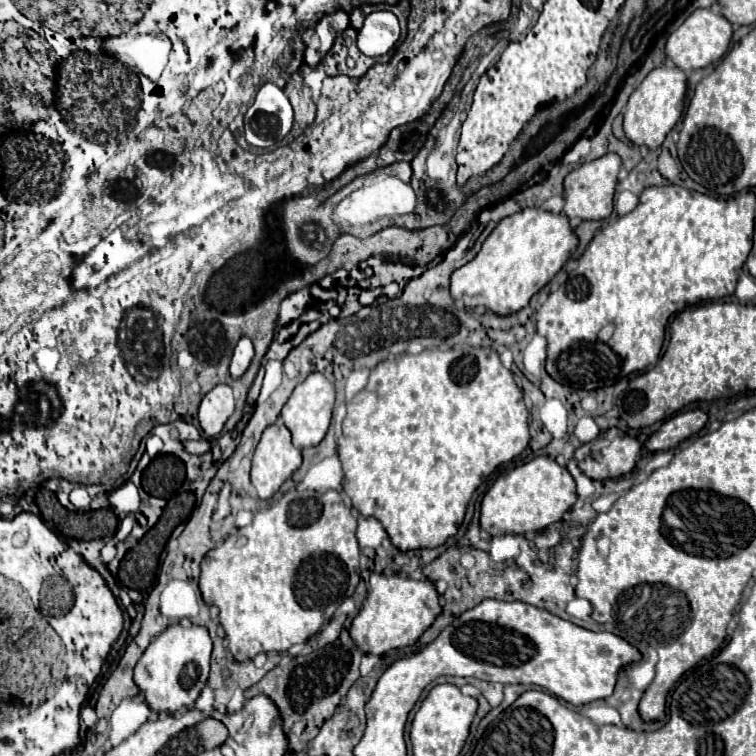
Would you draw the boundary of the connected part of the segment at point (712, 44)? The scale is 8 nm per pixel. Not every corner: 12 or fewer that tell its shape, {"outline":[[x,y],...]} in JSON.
{"outline":[[697,9],[671,33],[665,53],[683,71],[725,55],[731,23]]}

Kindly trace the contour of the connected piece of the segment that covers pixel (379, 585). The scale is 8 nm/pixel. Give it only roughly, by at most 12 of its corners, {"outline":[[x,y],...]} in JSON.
{"outline":[[371,575],[349,635],[367,655],[411,647],[441,611],[427,579]]}

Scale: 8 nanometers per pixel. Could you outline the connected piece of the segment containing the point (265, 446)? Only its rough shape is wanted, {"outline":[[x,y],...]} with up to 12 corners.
{"outline":[[269,425],[253,455],[251,483],[271,499],[299,465],[289,429]]}

